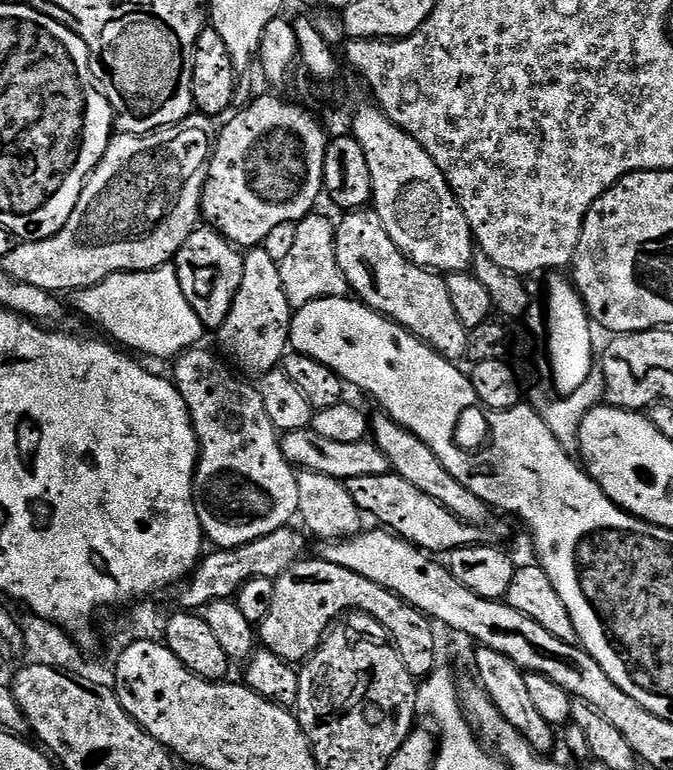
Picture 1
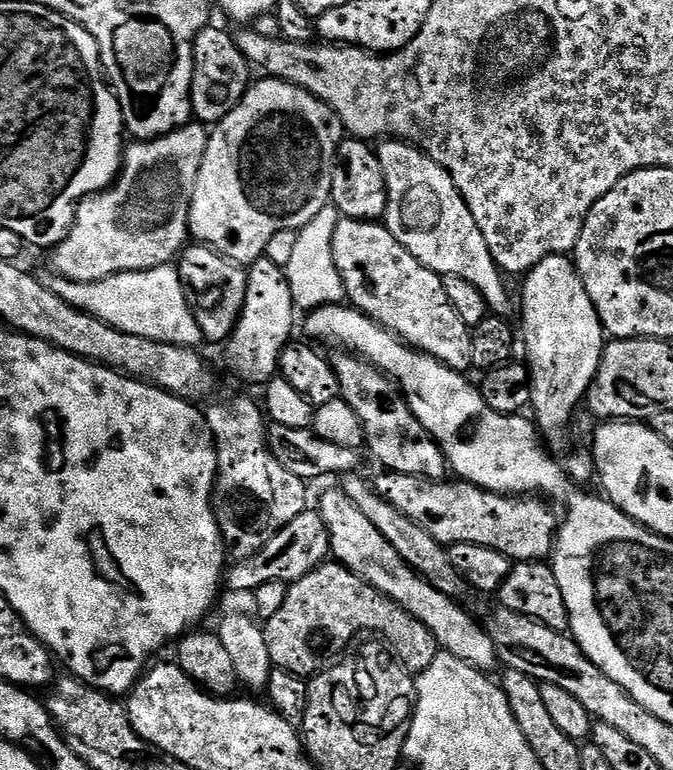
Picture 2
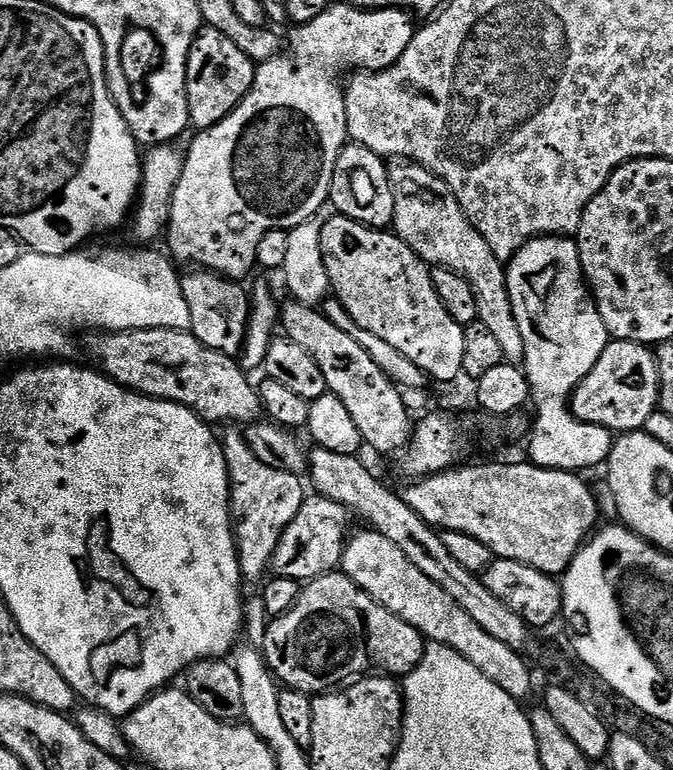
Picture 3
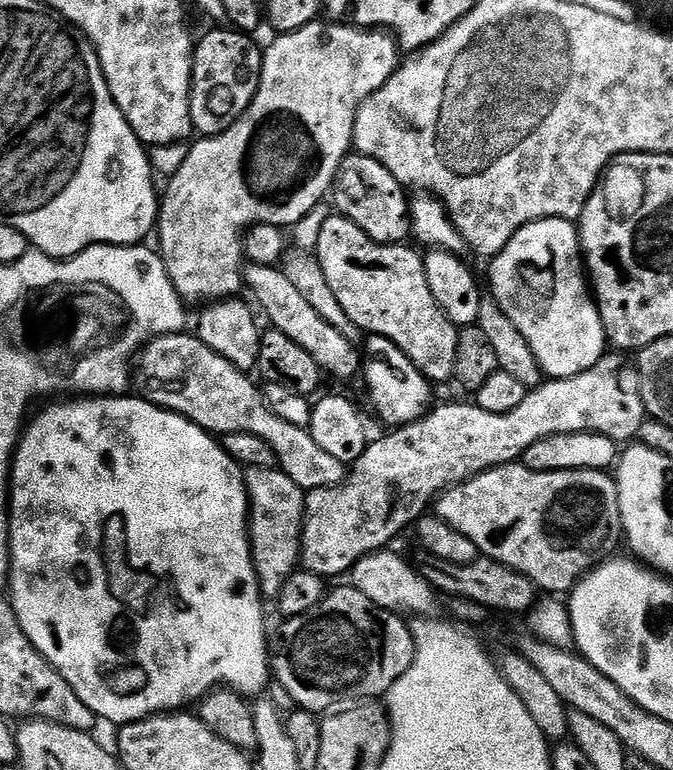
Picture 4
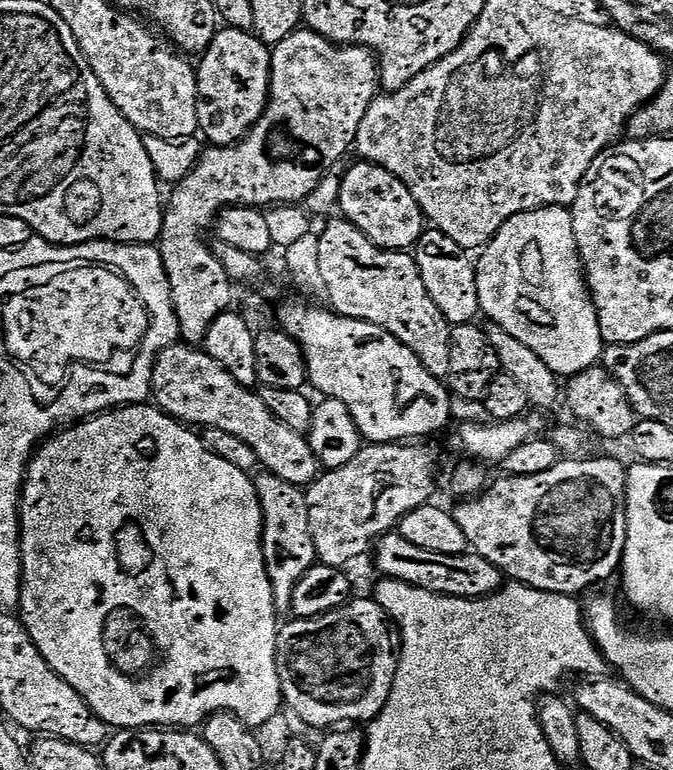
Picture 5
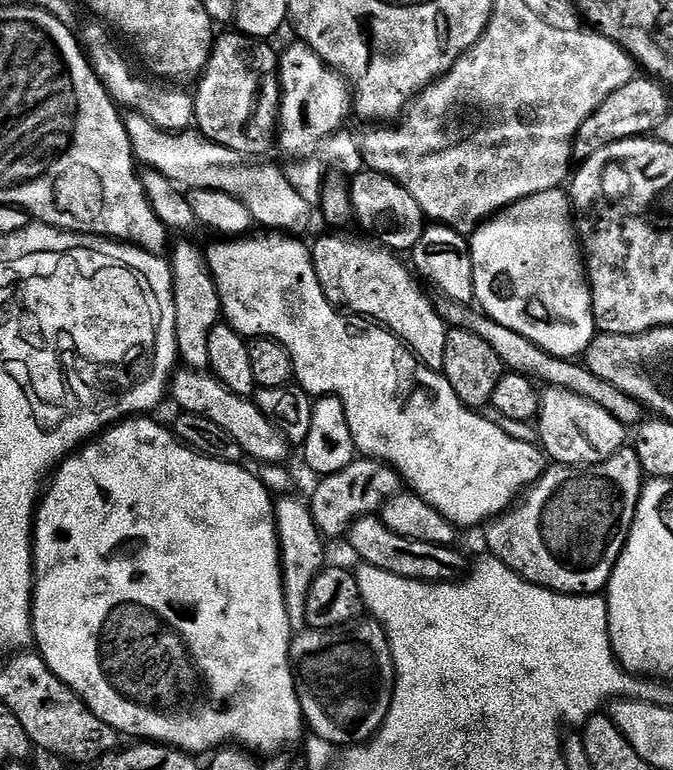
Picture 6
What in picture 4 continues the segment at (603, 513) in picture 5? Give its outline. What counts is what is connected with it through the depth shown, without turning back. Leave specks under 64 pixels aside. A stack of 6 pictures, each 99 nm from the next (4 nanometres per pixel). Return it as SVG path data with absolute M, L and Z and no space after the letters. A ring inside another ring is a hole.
M523 462L503 464L500 468L491 468L485 472L480 472L477 476L471 476L469 480L462 481L461 484L455 484L453 488L447 488L445 492L436 497L434 512L442 522L454 526L454 530L458 530L458 534L466 534L466 538L470 538L470 542L474 542L480 556L488 556L494 562L502 562L502 566L510 566L514 570L518 570L518 574L526 574L526 578L530 578L530 582L534 582L537 589L544 594L571 593L572 589L576 587L576 584L587 572L592 571L596 565L604 563L615 553L612 551L619 544L622 544L618 490L616 489L615 479L604 470L590 470L587 468L586 470L566 470L565 472L535 472L527 468Z

